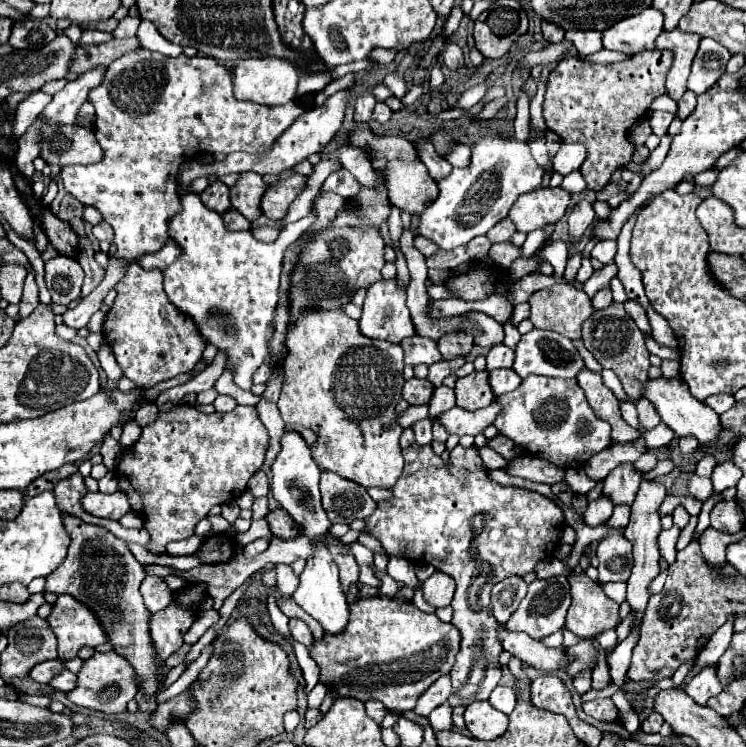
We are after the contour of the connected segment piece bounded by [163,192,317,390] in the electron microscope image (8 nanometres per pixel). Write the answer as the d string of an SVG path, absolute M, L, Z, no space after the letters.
M183 192L179 200L183 210L173 218L169 236L181 246L183 254L163 272L165 292L181 312L193 316L207 342L227 352L227 366L235 368L235 384L243 390L251 390L251 376L265 360L265 342L269 342L271 334L283 252L297 236L315 224L317 198L313 200L311 212L287 224L273 244L255 240L251 232L227 230L221 222L221 214L205 208L197 194Z

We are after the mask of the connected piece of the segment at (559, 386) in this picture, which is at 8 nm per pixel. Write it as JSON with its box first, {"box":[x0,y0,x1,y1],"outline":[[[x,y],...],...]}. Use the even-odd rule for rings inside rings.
{"box":[493,374,611,468],"outline":[[[531,374],[517,390],[497,396],[495,402],[501,406],[501,412],[493,426],[523,452],[549,460],[557,468],[583,468],[593,454],[611,446],[611,426],[593,414],[575,380]]]}

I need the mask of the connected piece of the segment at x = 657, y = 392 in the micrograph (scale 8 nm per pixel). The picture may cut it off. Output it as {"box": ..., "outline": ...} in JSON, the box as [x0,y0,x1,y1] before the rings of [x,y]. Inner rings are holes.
{"box":[643,378,723,446],"outline":[[[681,378],[649,380],[643,396],[655,404],[661,420],[675,432],[677,438],[695,436],[701,446],[711,446],[711,444],[717,444],[721,440],[723,426],[719,422],[719,414],[715,410],[711,410],[707,404],[701,404],[697,398],[693,398],[689,392],[689,386],[685,386],[685,382]]]}

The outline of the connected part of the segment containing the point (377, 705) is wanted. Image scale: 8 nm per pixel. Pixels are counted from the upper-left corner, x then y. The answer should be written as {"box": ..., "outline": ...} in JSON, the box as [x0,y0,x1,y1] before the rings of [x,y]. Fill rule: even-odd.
{"box":[365,700,387,724],"outline":[[[367,700],[365,702],[365,712],[367,712],[369,718],[373,718],[377,724],[381,724],[385,714],[387,714],[387,708],[381,702],[377,702],[377,700]]]}

